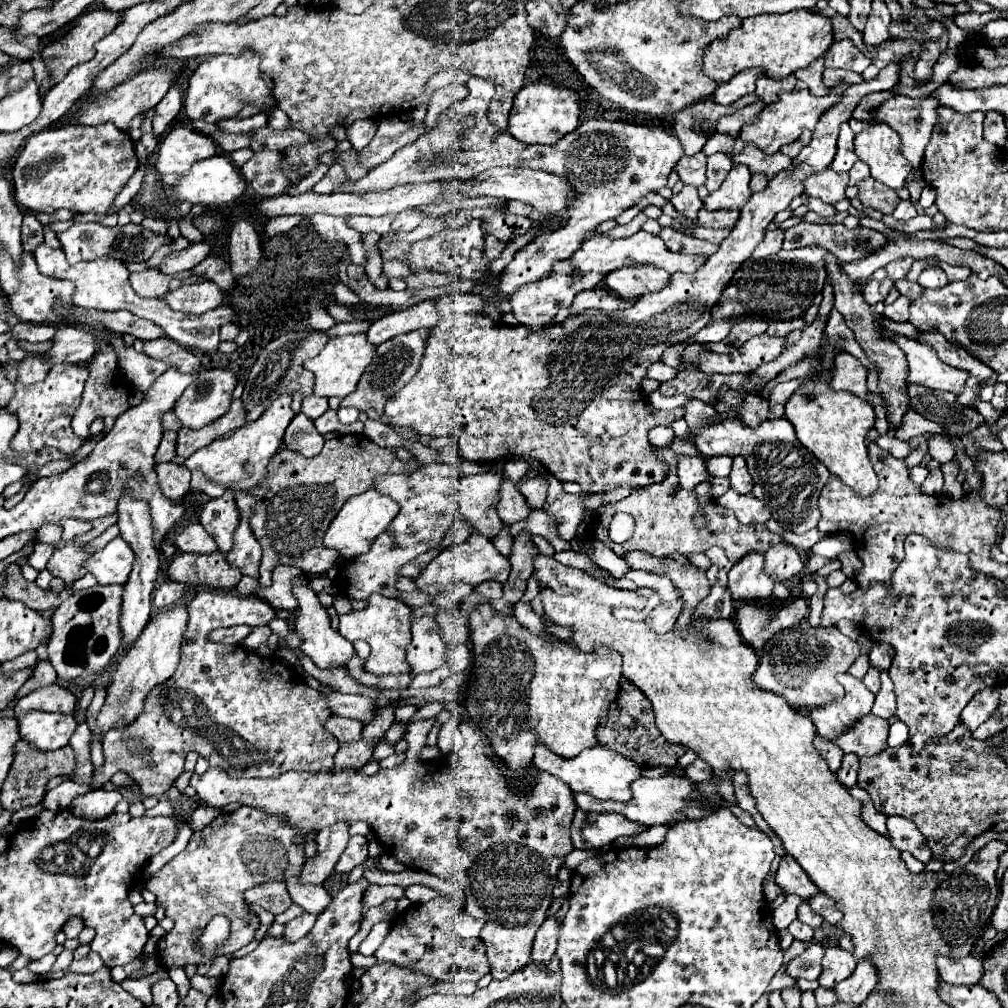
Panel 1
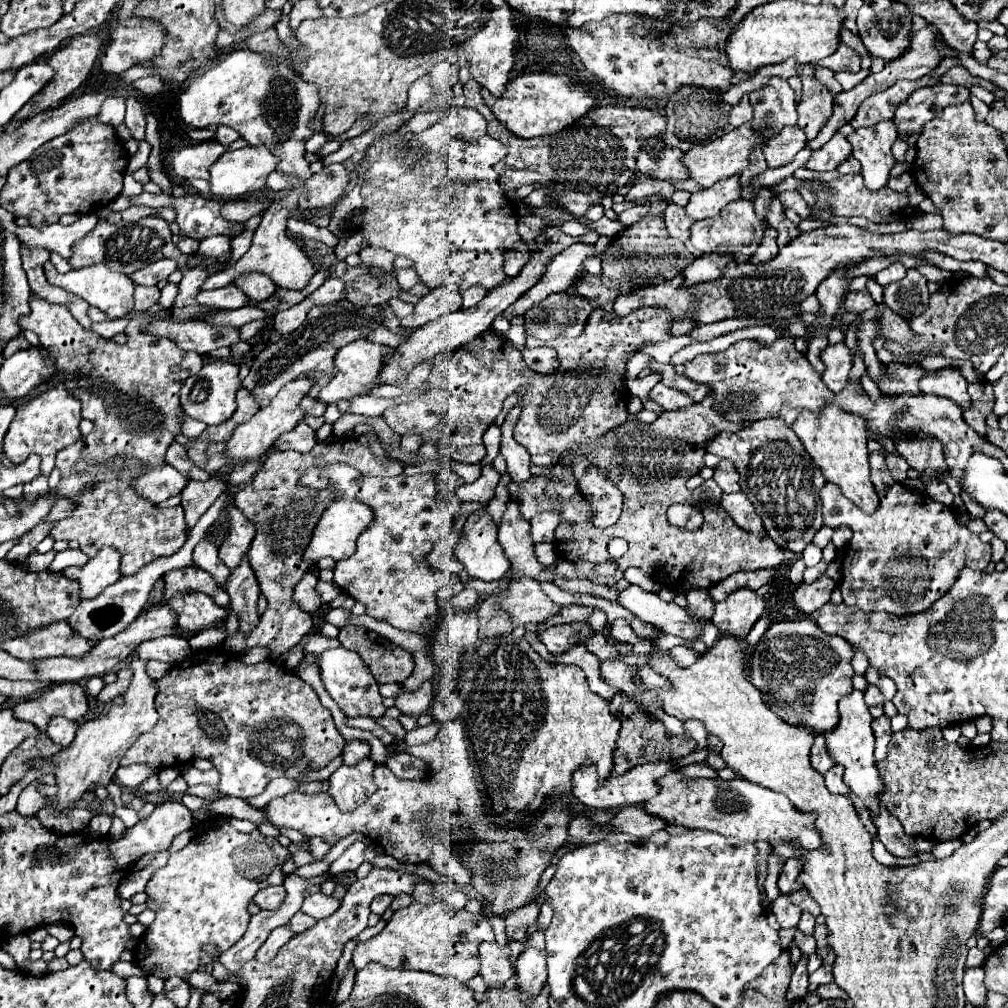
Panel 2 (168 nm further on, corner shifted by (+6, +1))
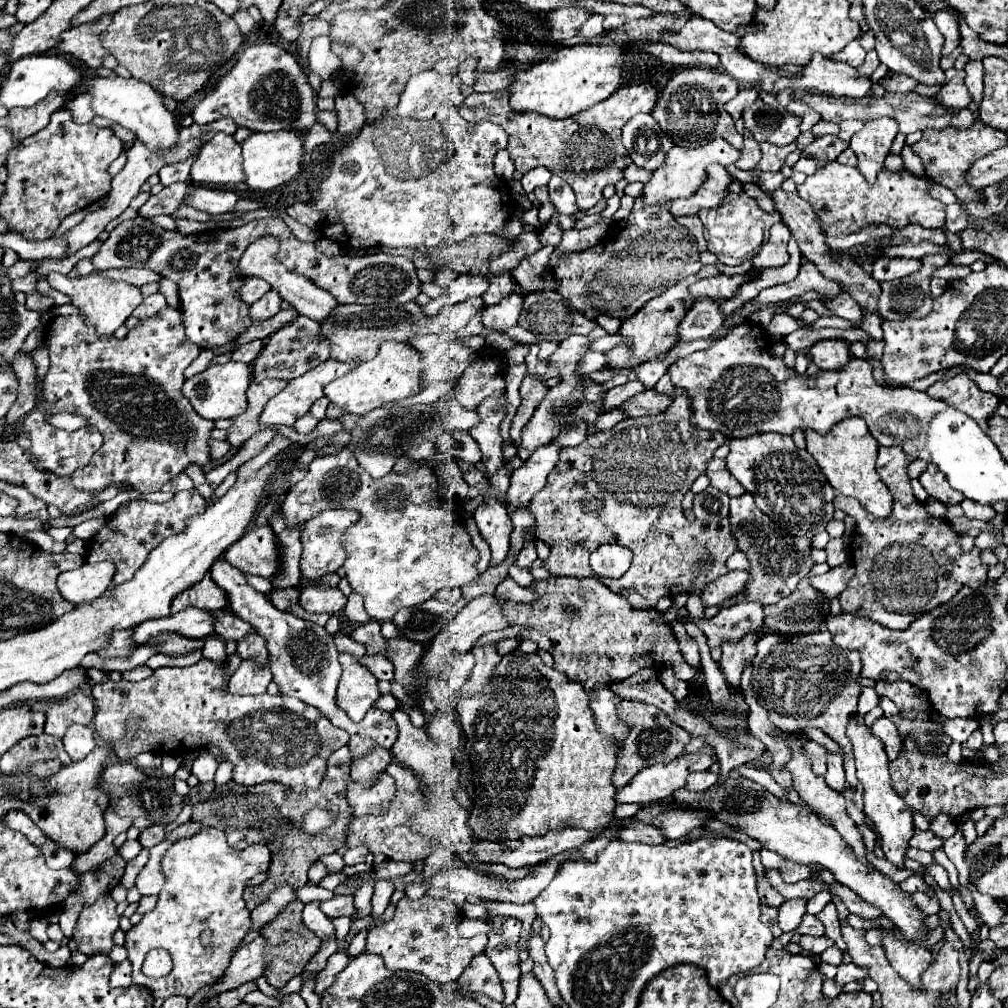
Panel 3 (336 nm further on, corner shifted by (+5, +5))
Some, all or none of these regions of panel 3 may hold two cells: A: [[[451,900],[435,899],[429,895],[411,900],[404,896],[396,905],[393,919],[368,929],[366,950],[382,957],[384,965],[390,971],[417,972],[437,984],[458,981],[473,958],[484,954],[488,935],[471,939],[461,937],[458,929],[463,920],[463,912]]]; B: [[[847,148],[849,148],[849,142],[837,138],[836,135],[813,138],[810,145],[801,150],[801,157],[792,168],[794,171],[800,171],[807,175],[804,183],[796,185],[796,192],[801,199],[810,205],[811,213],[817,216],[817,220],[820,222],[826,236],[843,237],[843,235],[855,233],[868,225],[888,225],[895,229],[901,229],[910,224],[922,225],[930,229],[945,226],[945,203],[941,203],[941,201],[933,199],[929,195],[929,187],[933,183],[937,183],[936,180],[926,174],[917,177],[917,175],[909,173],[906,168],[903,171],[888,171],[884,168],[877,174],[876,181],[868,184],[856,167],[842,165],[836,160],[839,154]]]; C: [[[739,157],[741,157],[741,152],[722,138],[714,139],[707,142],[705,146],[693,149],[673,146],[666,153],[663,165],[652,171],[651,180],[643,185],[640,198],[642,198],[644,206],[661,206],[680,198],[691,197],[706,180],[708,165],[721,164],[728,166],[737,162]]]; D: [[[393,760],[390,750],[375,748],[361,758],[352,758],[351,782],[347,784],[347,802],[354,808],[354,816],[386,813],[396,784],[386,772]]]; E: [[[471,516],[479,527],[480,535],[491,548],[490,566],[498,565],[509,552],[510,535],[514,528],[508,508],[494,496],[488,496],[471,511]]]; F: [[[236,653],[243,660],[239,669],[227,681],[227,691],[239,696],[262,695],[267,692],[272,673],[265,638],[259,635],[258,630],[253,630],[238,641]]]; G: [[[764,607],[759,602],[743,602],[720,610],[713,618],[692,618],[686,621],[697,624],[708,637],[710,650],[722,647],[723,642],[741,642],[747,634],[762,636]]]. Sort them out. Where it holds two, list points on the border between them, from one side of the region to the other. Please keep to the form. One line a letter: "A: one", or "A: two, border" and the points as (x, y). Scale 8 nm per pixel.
A: one
B: two, border (835, 160), (830, 160), (807, 176)
C: one
D: two, border (385, 772), (381, 772), (368, 785), (360, 784), (354, 779), (352, 780)
E: one
F: two, border (242, 661), (252, 659), (260, 665), (267, 661)
G: one

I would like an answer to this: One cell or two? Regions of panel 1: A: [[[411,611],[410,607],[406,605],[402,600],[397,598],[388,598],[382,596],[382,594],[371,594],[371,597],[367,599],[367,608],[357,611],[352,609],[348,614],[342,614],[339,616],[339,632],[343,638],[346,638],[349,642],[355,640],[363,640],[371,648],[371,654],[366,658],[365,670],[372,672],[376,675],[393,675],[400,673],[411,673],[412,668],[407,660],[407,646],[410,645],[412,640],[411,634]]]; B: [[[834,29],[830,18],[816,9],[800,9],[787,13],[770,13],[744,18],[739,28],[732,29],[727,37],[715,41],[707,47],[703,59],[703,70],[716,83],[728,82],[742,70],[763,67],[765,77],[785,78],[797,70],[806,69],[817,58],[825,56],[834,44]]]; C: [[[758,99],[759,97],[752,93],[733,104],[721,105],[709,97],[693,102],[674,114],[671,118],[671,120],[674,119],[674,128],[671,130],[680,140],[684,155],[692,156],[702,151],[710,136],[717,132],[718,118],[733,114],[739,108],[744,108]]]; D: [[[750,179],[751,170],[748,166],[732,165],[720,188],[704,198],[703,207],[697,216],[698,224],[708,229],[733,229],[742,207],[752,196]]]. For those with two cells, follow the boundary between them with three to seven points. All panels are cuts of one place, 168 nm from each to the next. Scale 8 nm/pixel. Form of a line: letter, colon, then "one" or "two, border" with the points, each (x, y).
A: one
B: one
C: one
D: two, border (703, 207), (709, 210), (740, 209)

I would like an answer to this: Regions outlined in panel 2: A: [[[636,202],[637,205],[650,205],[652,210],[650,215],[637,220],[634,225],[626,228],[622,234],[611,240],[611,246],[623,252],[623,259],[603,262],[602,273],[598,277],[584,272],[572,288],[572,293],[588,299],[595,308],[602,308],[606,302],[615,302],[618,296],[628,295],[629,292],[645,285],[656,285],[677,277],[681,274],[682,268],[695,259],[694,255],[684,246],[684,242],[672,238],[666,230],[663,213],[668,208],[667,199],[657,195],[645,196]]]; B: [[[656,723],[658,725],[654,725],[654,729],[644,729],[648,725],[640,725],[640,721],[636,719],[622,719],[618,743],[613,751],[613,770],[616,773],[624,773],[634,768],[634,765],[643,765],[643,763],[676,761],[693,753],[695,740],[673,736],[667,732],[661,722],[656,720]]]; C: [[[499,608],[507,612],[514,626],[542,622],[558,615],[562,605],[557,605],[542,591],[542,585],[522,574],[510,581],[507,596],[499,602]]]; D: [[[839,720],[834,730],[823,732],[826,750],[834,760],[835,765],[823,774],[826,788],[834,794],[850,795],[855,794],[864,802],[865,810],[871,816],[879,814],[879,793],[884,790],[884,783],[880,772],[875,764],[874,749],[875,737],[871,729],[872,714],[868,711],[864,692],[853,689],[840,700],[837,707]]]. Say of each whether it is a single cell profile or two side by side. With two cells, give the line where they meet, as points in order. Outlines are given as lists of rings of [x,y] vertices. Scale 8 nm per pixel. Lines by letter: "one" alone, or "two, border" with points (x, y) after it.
A: one
B: one
C: one
D: two, border (835, 764), (837, 763), (842, 766), (842, 780), (853, 793)

